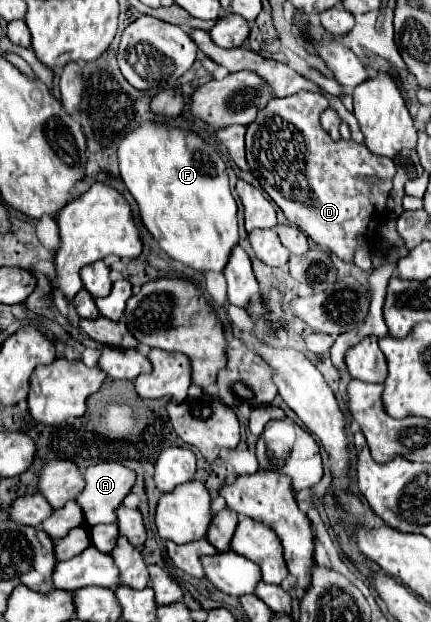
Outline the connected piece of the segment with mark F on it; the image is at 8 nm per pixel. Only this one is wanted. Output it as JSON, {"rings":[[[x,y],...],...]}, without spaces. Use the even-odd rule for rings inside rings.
{"rings":[[[143,122],[139,130],[127,134],[119,144],[119,168],[127,190],[133,194],[141,222],[151,232],[159,248],[175,262],[181,262],[195,272],[223,272],[227,278],[229,304],[247,308],[251,298],[259,298],[259,284],[251,270],[249,256],[237,246],[237,204],[229,192],[229,178],[225,172],[225,160],[219,150],[205,144],[197,134],[179,128],[167,128],[155,122]]]}

